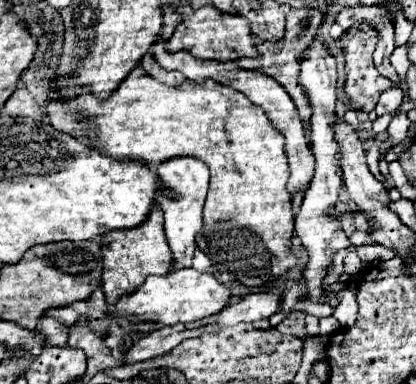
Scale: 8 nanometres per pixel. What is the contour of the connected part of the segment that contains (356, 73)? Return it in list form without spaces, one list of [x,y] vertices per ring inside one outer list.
[[[361,22],[357,28],[345,32],[345,34],[339,38],[339,42],[341,42],[341,46],[343,46],[345,72],[347,72],[345,94],[347,94],[347,98],[349,98],[349,104],[351,104],[355,110],[361,110],[361,112],[371,112],[371,110],[375,108],[375,104],[377,104],[379,94],[381,94],[383,90],[387,90],[387,88],[393,86],[393,84],[389,82],[389,78],[381,76],[381,74],[377,72],[375,64],[373,64],[371,54],[373,54],[375,48],[377,48],[377,40],[379,40],[379,32],[377,32],[373,26],[365,24],[365,22]]]

